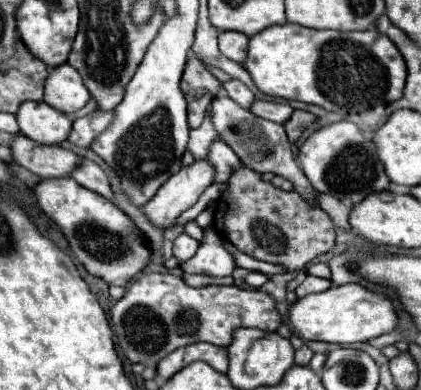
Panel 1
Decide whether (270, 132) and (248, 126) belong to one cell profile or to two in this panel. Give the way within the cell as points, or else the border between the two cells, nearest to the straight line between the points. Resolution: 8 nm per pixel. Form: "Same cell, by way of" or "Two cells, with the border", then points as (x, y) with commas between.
Same cell, by way of (261, 122)

